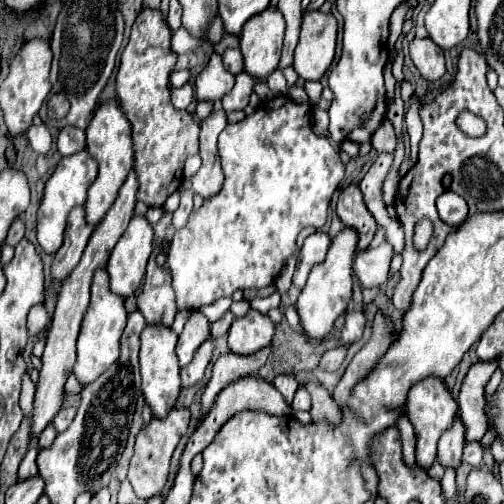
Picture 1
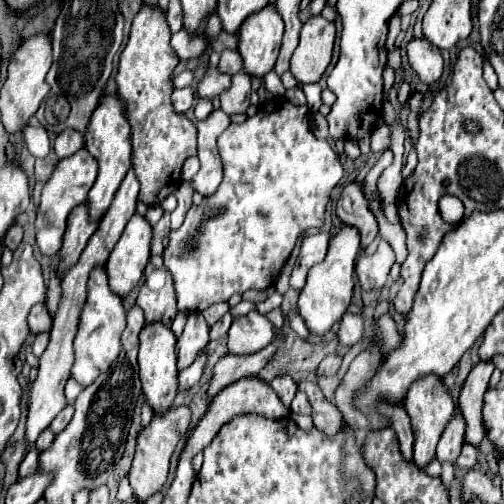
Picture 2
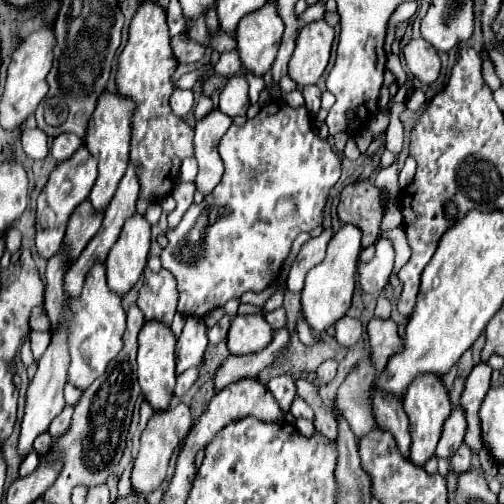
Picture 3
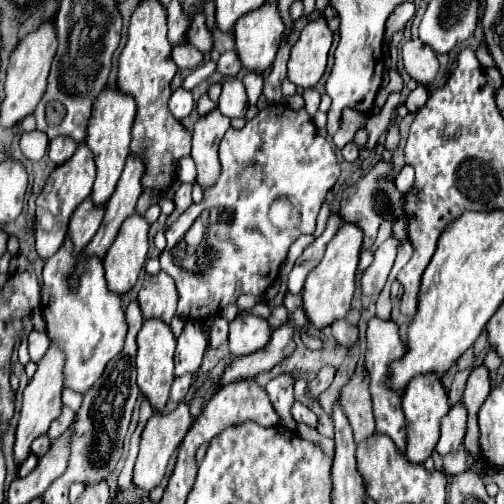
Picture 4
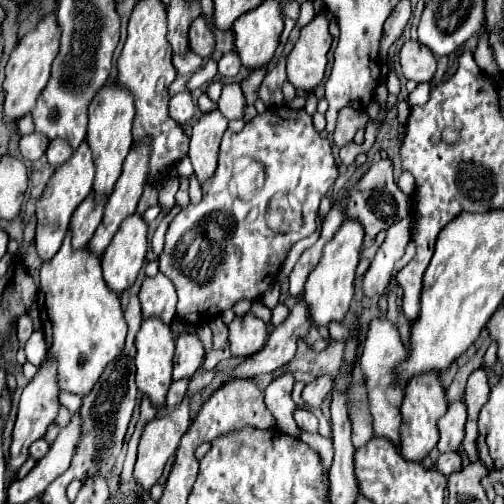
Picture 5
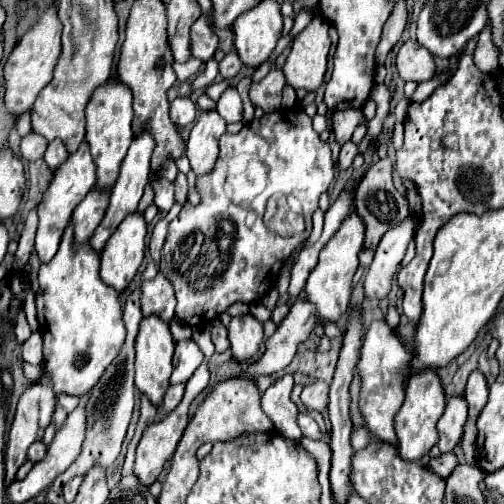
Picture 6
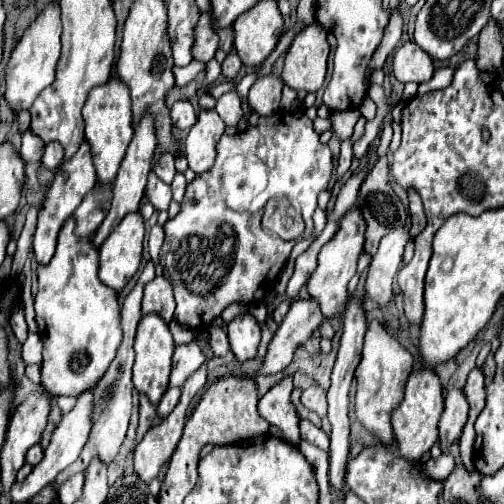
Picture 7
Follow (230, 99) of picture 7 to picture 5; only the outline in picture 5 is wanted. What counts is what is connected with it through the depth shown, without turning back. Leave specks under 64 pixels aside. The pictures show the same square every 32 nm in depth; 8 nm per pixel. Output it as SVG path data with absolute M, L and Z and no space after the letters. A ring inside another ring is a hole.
M226 84L218 100L218 110L226 120L240 120L244 116L244 94L240 84Z

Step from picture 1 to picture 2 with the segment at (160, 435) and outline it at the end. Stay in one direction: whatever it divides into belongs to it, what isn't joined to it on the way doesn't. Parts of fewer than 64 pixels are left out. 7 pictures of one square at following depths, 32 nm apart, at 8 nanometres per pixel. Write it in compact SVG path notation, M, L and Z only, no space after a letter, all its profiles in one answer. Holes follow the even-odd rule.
M178 406L178 408L170 408L166 414L154 414L150 424L140 432L138 444L136 444L136 456L134 456L132 468L128 472L128 479L138 498L146 500L148 496L152 496L154 492L158 492L162 488L162 484L166 482L166 476L168 476L170 456L172 456L176 444L180 442L180 438L188 432L188 428L190 428L190 408Z

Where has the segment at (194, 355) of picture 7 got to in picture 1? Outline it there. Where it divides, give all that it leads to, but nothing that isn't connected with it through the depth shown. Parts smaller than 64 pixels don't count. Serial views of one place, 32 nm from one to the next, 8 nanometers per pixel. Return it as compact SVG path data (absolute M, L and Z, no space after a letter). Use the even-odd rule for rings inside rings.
M192 312L176 346L180 368L190 364L190 360L194 358L194 352L208 340L208 336L210 336L210 324L206 316L202 312Z

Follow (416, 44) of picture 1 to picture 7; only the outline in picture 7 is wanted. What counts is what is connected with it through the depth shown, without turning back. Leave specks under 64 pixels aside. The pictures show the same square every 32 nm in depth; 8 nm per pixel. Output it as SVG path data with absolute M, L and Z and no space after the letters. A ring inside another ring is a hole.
M412 40L404 42L392 60L392 72L398 82L426 82L434 74L434 62L428 58L426 52L422 52Z

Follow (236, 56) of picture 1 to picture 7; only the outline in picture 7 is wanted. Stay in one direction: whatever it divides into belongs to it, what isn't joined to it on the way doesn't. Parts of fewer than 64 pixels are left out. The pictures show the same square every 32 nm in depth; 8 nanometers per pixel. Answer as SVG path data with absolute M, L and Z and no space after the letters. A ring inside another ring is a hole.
M230 52L230 54L226 56L226 60L222 62L222 74L224 74L226 78L234 78L234 76L240 72L240 66L242 66L242 62L240 62L238 54L236 54L236 52Z

